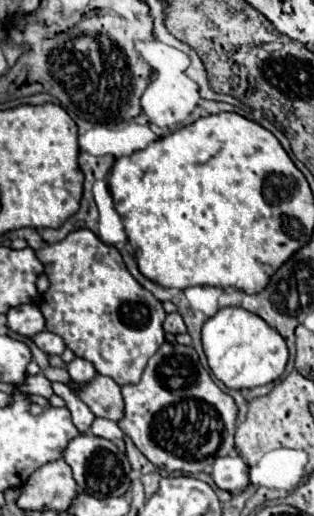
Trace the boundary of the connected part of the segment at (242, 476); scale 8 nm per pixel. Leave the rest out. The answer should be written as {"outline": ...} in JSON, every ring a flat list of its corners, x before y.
{"outline":[[239,455,217,457,213,463,211,477,219,489,231,493,235,489,245,489,249,485,249,467]]}

